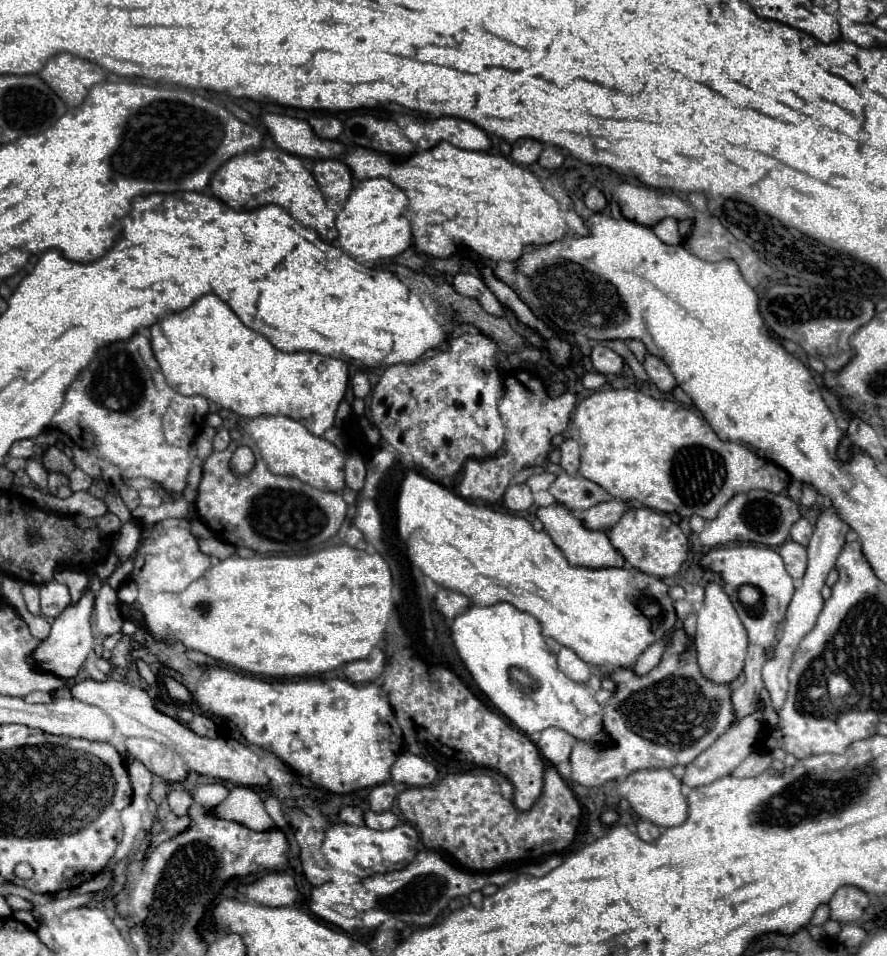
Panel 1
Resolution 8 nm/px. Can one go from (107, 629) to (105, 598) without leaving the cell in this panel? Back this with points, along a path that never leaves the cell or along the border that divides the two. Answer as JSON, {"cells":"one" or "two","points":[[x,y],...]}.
{"cells":"one","points":[[103,610]]}

